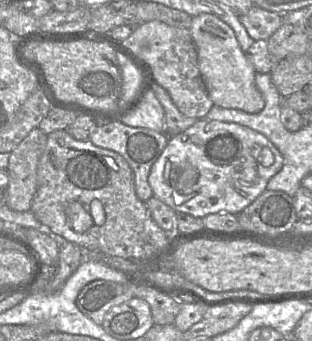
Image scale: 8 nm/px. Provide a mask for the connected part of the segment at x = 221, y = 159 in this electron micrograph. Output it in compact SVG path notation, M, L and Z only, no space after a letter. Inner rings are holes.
M199 119L184 132L168 137L168 143L158 160L153 164L148 183L153 196L173 209L195 218L204 218L209 214L228 212L237 215L250 205L266 189L271 177L283 166L283 157L275 145L263 134L237 123ZM267 147L274 154L274 162L263 166L258 161L259 151Z

